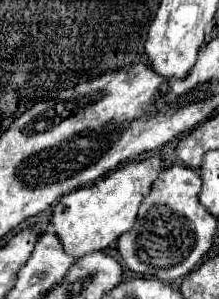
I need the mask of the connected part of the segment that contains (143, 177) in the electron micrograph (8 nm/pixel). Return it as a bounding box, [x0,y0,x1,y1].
[52,157,164,257]

